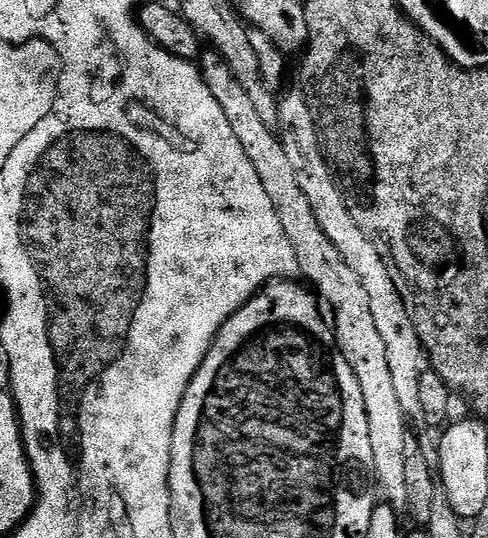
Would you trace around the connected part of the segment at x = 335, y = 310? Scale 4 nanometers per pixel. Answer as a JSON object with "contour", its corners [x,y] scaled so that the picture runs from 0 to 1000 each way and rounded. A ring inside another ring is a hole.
{"contour":[[[422,100],[416,102],[420,108],[418,123],[414,121],[422,164],[430,164],[430,178],[447,186],[447,201],[455,201],[471,240],[480,243],[480,253],[488,253],[488,268],[496,268],[496,283],[512,290],[512,305],[520,305],[520,320],[529,320],[529,335],[537,335],[537,349],[545,349],[545,364],[553,364],[553,379],[561,379],[561,394],[570,394],[570,409],[578,409],[578,424],[602,461],[602,476],[611,476],[615,509],[641,524],[637,530],[658,571],[676,586],[676,604],[693,647],[701,662],[709,662],[709,677],[717,677],[734,706],[734,721],[742,721],[750,781],[758,788],[768,901],[783,926],[787,916],[785,931],[805,948],[834,950],[832,818],[840,810],[840,784],[830,777],[824,755],[816,751],[816,736],[807,730],[783,625],[775,625],[775,610],[766,604],[766,591],[758,587],[742,528],[734,528],[734,513],[717,506],[709,483],[693,476],[693,461],[676,454],[676,439],[660,431],[652,409],[643,403],[643,387],[635,387],[635,372],[627,372],[619,349],[611,349],[611,335],[602,327],[598,307],[586,290],[586,275],[578,275],[568,243],[537,230],[512,178],[504,178],[504,167],[488,156],[488,149],[480,149],[480,134],[471,134],[471,126],[449,100]]]}

